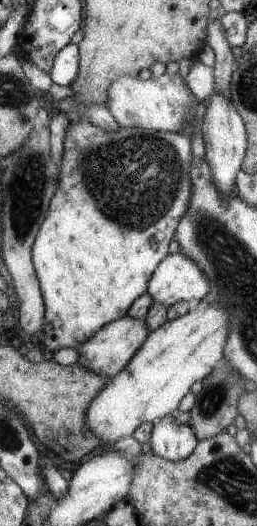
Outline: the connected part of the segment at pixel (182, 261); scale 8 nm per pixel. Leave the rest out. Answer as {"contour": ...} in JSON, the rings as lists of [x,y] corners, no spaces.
{"contour":[[[186,253],[167,256],[151,276],[147,293],[154,302],[171,307],[180,301],[191,304],[204,299],[210,291],[210,280],[197,260]]]}

